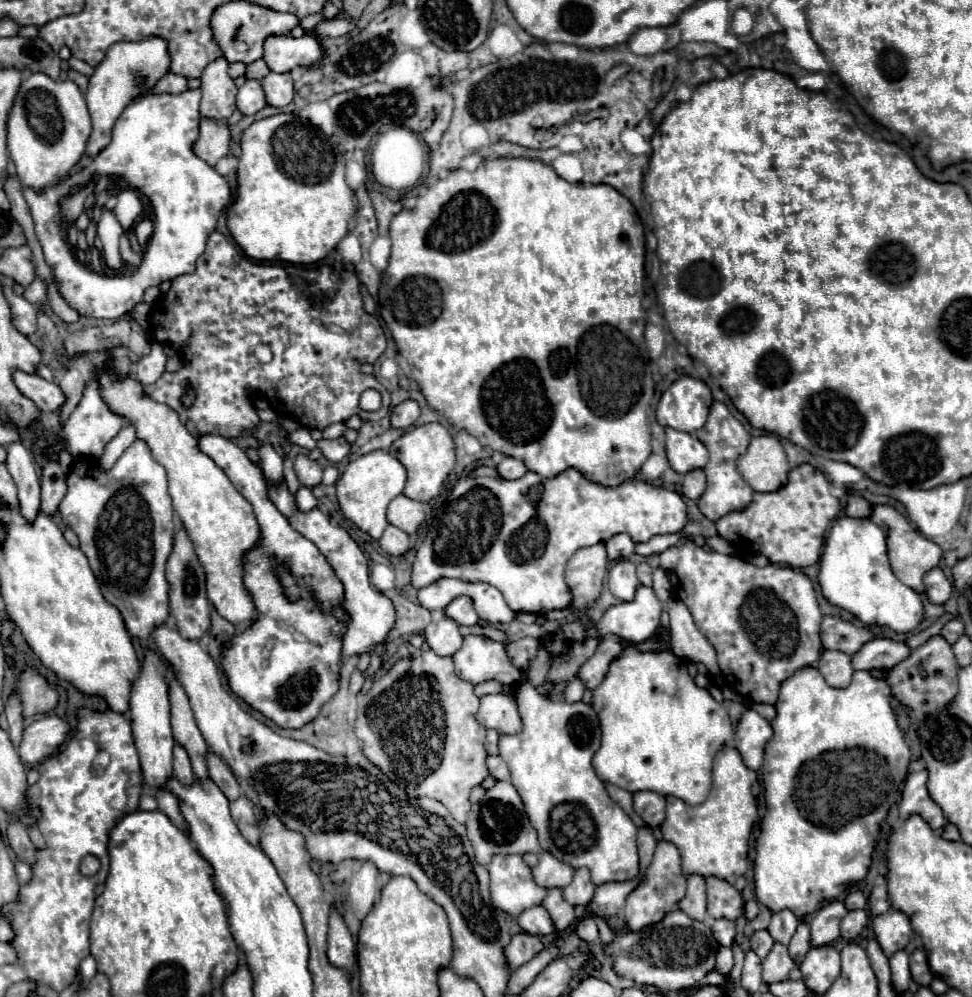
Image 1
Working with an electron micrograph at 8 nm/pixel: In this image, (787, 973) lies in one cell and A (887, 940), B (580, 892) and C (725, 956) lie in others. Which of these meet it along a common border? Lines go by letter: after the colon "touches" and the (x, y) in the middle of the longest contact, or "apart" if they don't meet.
A: apart
B: apart
C: apart

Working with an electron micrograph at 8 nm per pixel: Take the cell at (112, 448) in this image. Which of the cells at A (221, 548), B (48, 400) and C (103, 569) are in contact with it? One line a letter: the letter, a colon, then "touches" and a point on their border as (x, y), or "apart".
A: touches (134, 427)
B: apart
C: touches (116, 460)

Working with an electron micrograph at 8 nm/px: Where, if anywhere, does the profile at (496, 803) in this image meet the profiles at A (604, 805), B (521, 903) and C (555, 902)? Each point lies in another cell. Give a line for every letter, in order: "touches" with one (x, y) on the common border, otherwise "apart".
A: touches (527, 815)
B: touches (503, 854)
C: apart

